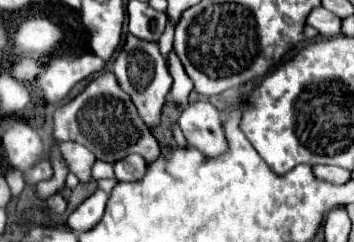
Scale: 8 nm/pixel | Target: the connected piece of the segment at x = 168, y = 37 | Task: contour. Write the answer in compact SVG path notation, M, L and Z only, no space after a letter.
M169 16L167 20L167 25L165 27L165 31L163 32L163 35L161 35L159 39L159 48L160 52L165 59L166 66L168 67L168 53L171 51L173 48L173 42L174 42L174 31L175 31L175 26L173 25L173 21L171 21L171 18Z

